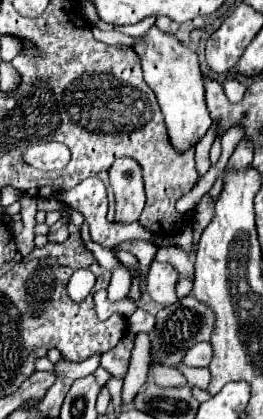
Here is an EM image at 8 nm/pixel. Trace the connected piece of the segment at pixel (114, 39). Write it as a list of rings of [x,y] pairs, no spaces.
[[[92,27],[92,32],[96,40],[106,43],[107,45],[125,45],[128,47],[135,46],[139,40],[130,37],[119,31],[102,31],[97,27]]]

